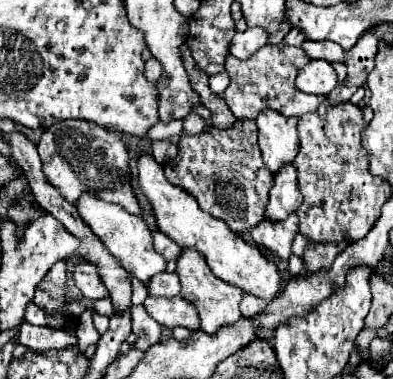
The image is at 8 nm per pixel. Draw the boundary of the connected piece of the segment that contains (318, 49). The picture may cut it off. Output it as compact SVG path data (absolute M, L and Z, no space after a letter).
M306 39L300 47L304 49L304 53L310 59L324 59L328 63L342 61L342 53L344 53L344 49L338 47L338 43L334 43L334 41L310 41L310 39Z

